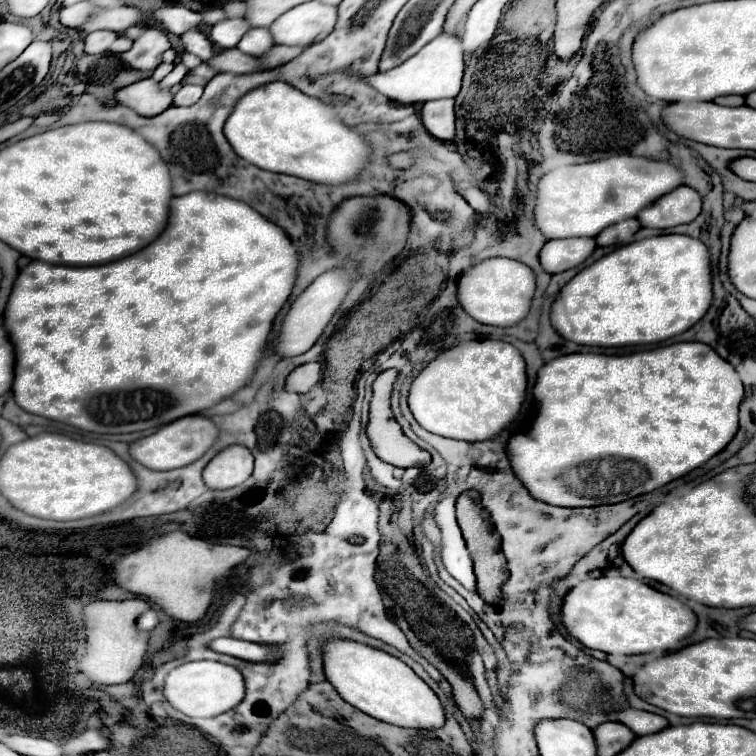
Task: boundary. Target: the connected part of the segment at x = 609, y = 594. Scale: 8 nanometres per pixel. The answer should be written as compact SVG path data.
M628 577L580 581L566 593L560 613L564 627L576 641L588 649L616 655L654 653L662 657L668 651L676 651L678 643L696 629L696 615L688 605Z

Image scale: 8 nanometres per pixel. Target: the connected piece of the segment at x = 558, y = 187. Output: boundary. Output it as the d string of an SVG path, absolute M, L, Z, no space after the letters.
M614 155L592 163L564 165L538 181L534 225L546 239L596 237L604 227L636 217L642 207L678 185L682 185L682 173L674 165L646 157Z

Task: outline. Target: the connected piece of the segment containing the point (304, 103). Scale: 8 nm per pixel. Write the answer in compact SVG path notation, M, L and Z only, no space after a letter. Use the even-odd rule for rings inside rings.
M284 81L266 83L242 95L224 123L224 135L228 143L234 147L236 155L242 155L242 159L254 163L260 169L274 171L274 173L288 173L294 177L302 177L326 185L338 185L356 179L370 157L370 145L348 125L344 125L336 117L336 111L330 105L322 103L320 99L304 95L302 91L298 91L296 87Z

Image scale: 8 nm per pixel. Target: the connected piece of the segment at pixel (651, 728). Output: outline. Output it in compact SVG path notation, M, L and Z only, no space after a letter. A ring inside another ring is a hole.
M624 709L624 711L620 711L618 721L622 725L630 727L630 731L634 735L650 735L650 733L656 733L656 731L662 731L664 727L668 727L668 721L662 715L640 711L640 709Z

